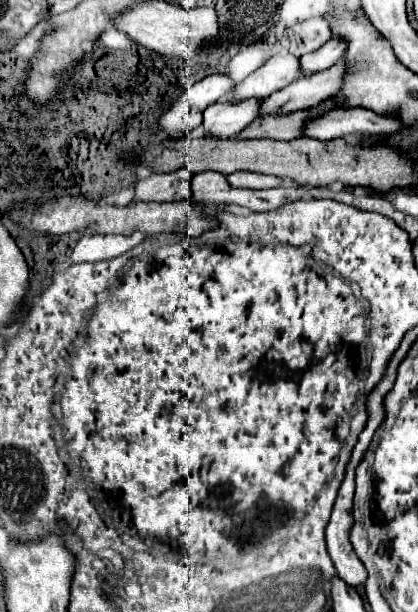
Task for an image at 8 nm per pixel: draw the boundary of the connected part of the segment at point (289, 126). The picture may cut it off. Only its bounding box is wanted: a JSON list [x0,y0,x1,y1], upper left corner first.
[236,100,336,140]

